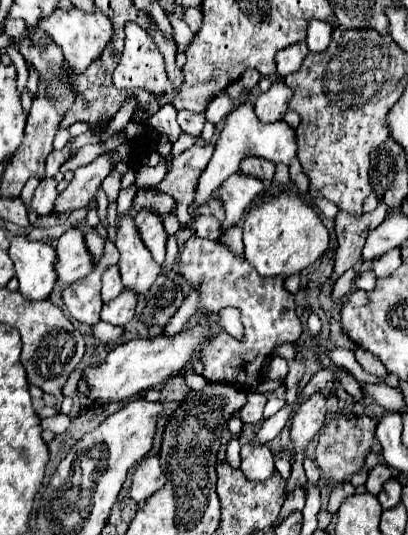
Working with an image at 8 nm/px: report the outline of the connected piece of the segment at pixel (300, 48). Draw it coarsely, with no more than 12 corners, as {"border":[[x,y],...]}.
{"border":[[306,42],[278,52],[276,74],[286,78],[308,56]]}

